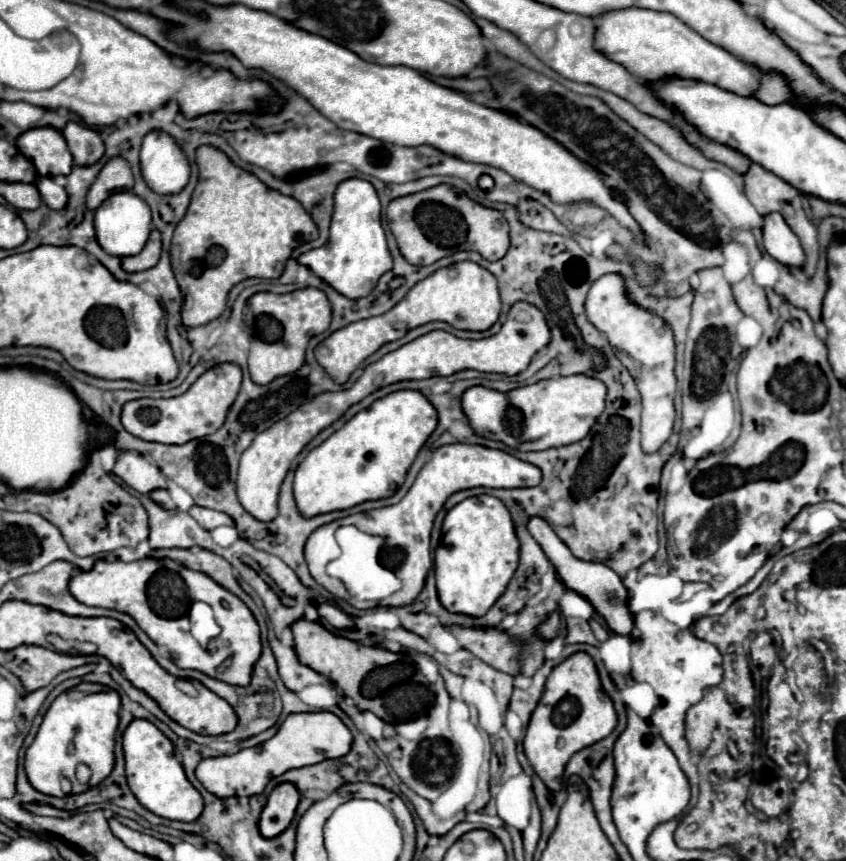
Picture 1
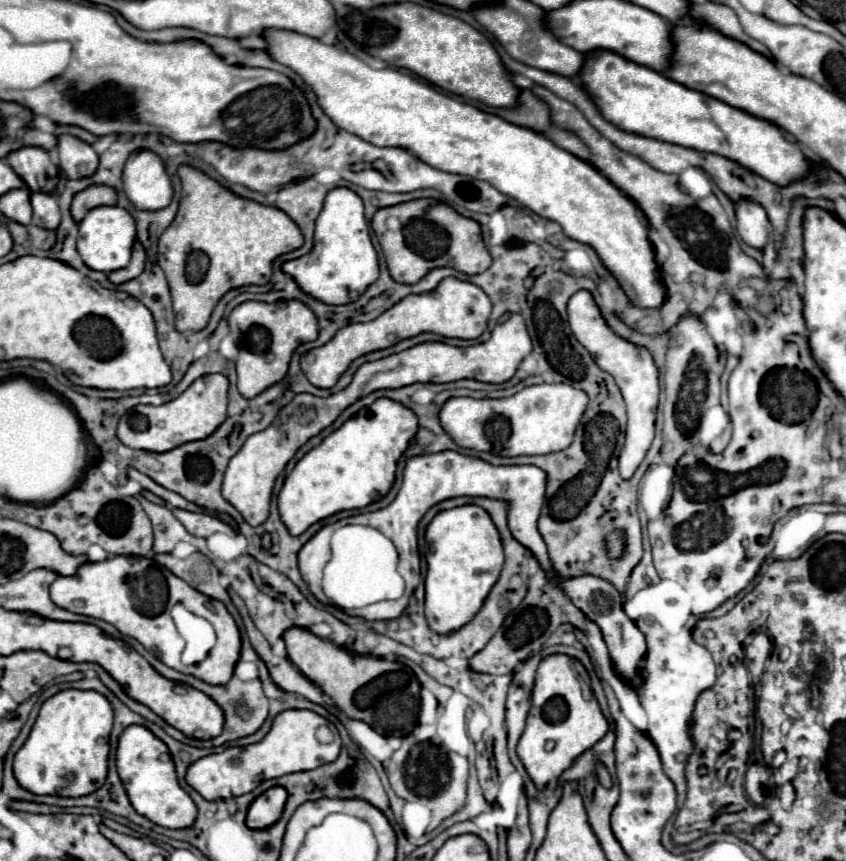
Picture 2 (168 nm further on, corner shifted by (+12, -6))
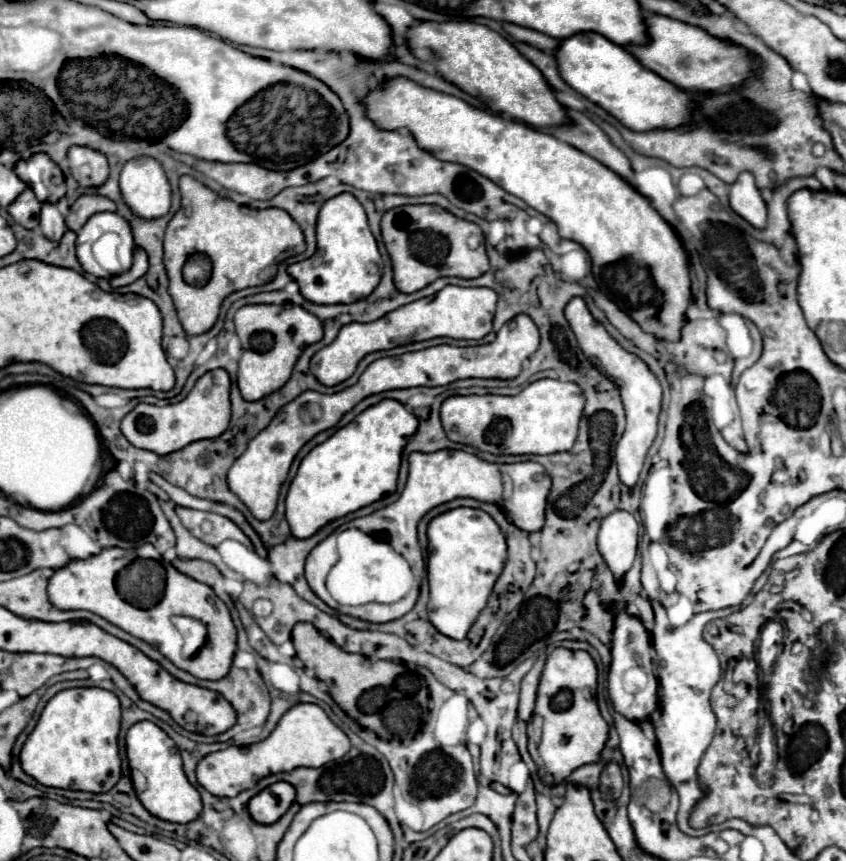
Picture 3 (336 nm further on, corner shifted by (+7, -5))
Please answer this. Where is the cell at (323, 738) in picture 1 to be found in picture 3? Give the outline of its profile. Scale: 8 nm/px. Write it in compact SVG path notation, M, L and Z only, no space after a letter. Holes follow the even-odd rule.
M297 704L287 710L277 728L261 742L251 746L229 746L227 750L213 752L197 764L197 782L213 796L237 796L253 788L265 776L289 772L299 766L321 768L327 762L339 760L349 752L351 744L345 732L331 722L331 718L317 704Z

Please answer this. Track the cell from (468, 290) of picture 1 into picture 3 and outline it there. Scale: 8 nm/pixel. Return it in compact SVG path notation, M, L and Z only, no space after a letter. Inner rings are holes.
M445 286L441 292L429 298L415 300L411 304L405 304L389 314L385 314L381 320L375 322L352 322L339 330L337 340L333 340L329 346L321 348L311 358L311 372L317 376L317 380L325 386L337 386L345 382L357 368L359 360L377 350L389 350L393 346L407 342L421 342L437 336L457 338L457 340L481 340L491 332L491 322L495 314L497 294L491 288L461 288L461 286Z

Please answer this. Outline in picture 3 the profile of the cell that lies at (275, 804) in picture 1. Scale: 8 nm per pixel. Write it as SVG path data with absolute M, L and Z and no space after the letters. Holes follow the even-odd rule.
M277 782L249 800L249 814L259 824L273 824L287 812L293 800L295 788L287 782Z

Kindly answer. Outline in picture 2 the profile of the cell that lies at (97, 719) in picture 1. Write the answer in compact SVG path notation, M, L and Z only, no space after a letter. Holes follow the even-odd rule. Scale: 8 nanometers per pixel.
M66 689L46 699L30 737L14 757L16 781L36 795L54 795L58 787L64 787L64 797L94 793L104 785L108 775L108 735L112 721L112 705L96 691ZM68 775L72 775L70 781L66 781Z

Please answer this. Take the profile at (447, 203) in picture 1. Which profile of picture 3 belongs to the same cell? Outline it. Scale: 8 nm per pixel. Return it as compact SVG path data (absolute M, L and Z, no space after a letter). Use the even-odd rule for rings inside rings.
M399 206L387 210L381 218L381 234L391 254L395 286L401 292L415 292L441 276L477 278L489 270L485 236L473 222L453 216L439 206Z

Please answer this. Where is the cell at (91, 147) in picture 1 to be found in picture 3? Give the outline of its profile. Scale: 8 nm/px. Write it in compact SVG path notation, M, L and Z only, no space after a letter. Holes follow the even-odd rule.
M71 146L67 152L73 178L81 186L101 186L109 178L107 158L87 146Z

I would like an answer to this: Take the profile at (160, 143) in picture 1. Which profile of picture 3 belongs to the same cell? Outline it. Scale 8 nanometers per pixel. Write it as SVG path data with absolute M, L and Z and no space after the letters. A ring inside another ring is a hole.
M141 156L129 160L121 170L121 192L129 208L149 220L165 216L171 208L171 186L159 160Z

